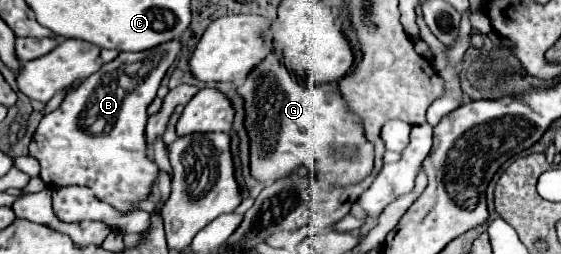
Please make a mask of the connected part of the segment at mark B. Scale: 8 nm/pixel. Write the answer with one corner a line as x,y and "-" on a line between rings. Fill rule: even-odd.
181,39
167,41
147,51
139,53
121,53
115,61
105,63
103,69
87,77
73,93
65,97
59,109
47,113
29,145
29,155
35,157
41,165
41,181
47,187
69,187
83,185
93,189
95,197
119,213
135,211
135,203
147,201
157,183
159,169
149,155
149,147
145,141
145,125
147,125
147,107
157,95
157,89
167,73
167,69
177,59
181,51

